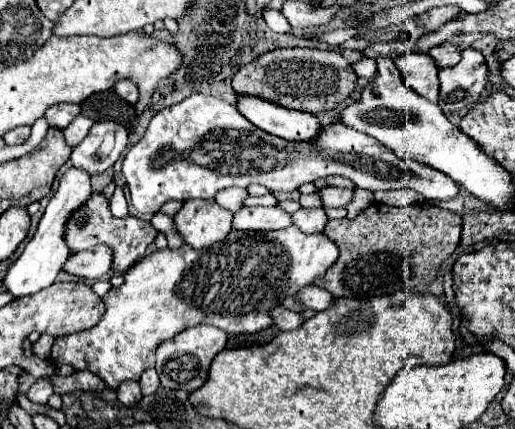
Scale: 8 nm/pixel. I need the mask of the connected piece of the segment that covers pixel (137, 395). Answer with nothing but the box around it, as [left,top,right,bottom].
[117,381,141,407]

